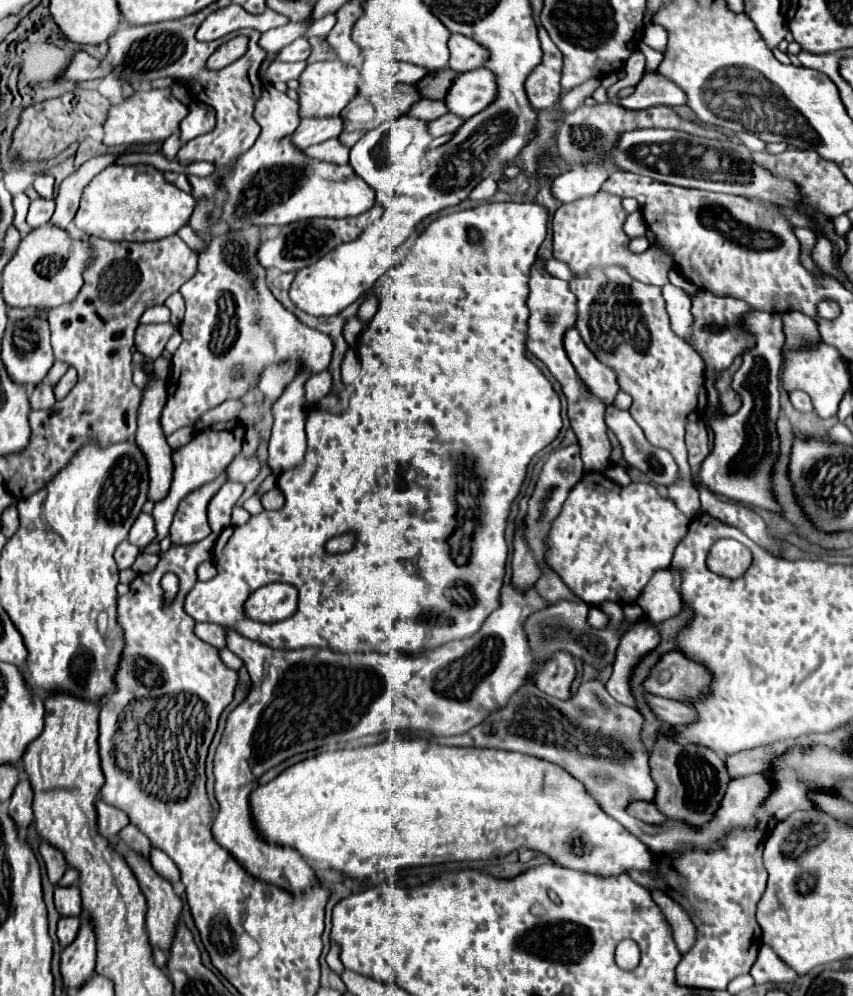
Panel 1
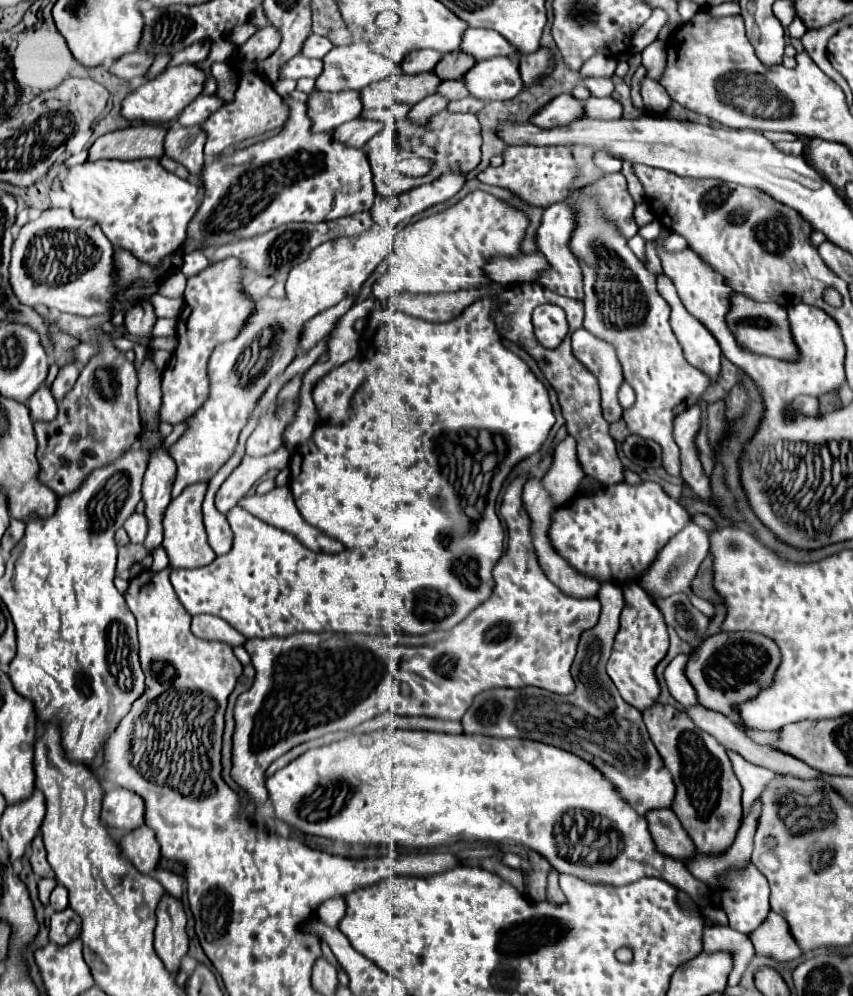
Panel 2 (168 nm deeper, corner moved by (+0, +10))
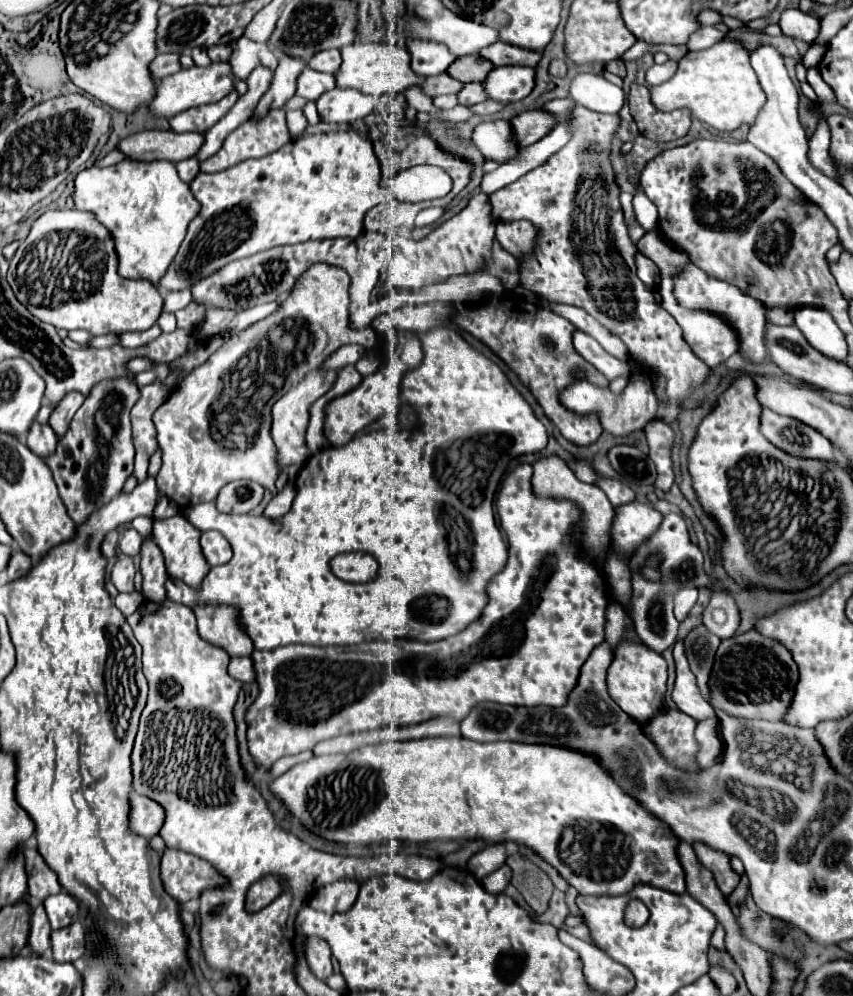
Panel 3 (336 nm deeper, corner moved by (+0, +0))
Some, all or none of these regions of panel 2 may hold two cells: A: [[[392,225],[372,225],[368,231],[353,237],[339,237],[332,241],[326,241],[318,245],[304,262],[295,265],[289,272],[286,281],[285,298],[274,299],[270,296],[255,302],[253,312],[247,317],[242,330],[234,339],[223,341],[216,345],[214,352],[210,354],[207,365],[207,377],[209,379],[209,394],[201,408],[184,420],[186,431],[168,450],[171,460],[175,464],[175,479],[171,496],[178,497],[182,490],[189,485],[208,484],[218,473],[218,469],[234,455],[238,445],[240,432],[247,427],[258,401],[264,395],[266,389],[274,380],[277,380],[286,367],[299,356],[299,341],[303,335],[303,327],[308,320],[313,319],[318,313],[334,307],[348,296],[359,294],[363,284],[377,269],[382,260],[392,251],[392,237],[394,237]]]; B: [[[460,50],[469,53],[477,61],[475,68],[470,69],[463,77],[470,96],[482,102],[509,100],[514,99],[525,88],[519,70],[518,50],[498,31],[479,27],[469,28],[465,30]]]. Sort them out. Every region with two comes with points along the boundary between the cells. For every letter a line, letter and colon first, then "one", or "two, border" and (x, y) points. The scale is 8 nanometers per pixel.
A: one
B: two, border (517, 57), (499, 55), (483, 58), (477, 62)

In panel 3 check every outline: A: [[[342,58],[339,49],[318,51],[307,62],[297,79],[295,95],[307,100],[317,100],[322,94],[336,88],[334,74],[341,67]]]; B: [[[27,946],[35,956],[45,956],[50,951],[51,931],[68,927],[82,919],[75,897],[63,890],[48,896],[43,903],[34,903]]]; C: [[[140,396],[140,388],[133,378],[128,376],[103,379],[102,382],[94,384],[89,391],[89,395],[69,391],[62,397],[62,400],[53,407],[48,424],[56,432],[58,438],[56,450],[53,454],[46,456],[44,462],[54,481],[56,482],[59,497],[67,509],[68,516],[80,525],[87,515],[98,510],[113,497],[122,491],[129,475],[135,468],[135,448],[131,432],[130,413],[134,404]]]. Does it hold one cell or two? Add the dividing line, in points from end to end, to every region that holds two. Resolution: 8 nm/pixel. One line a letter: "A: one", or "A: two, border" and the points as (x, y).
A: two, border (307, 66), (320, 71), (333, 74)
B: two, border (43, 903), (48, 922), (53, 929)
C: two, border (85, 396), (68, 423), (67, 428), (59, 438)

